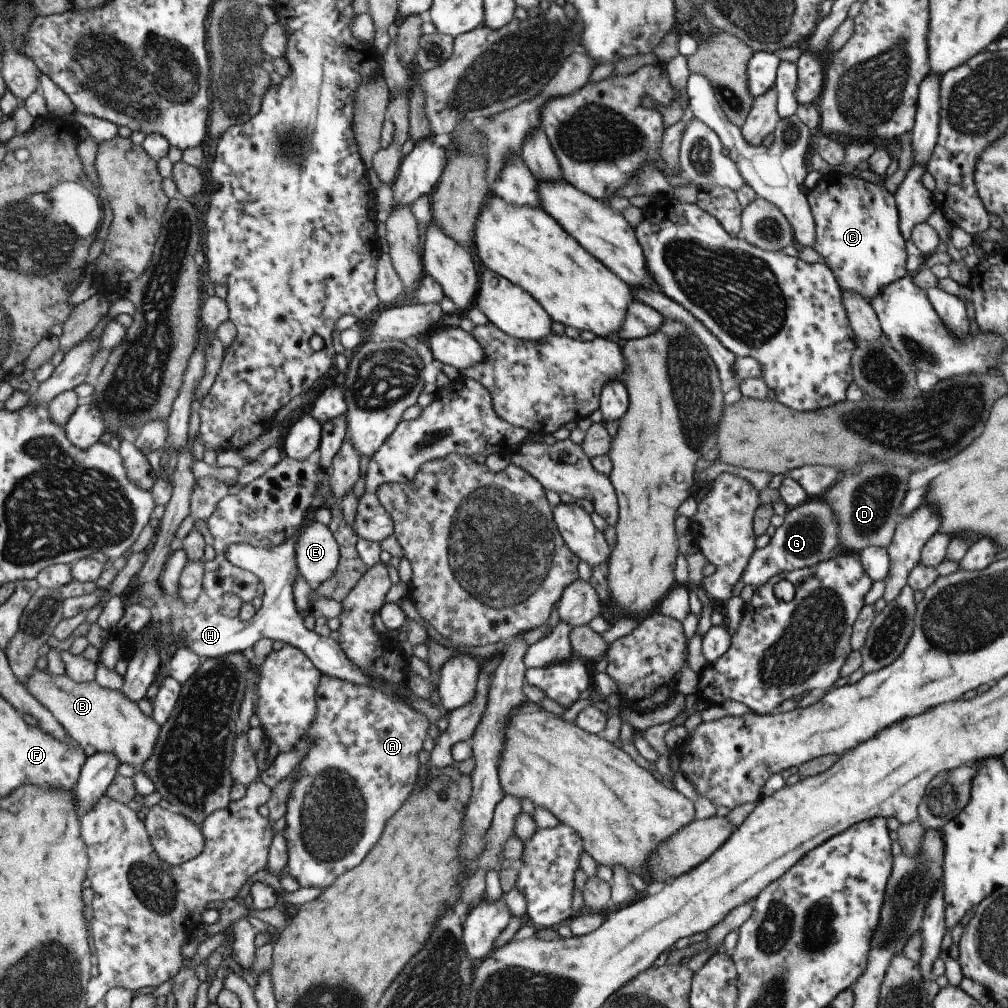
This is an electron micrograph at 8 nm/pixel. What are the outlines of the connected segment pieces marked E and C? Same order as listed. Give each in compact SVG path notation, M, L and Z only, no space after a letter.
M311 521L296 536L294 561L297 573L311 588L326 581L338 565L338 544L328 525Z
M837 171L821 176L817 184L805 193L815 225L812 248L823 257L840 290L856 292L869 300L879 289L907 276L905 241L898 229L899 219L894 196L887 190L853 174L844 175Z

